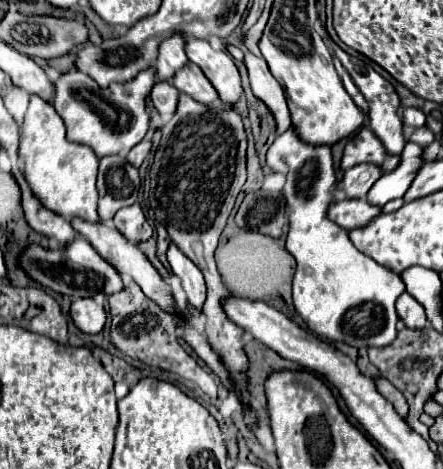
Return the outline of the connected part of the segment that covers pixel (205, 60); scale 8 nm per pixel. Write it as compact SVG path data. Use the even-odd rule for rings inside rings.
M187 40L185 52L203 74L209 78L223 102L237 102L241 96L241 76L231 56L223 50L213 50L207 40Z

